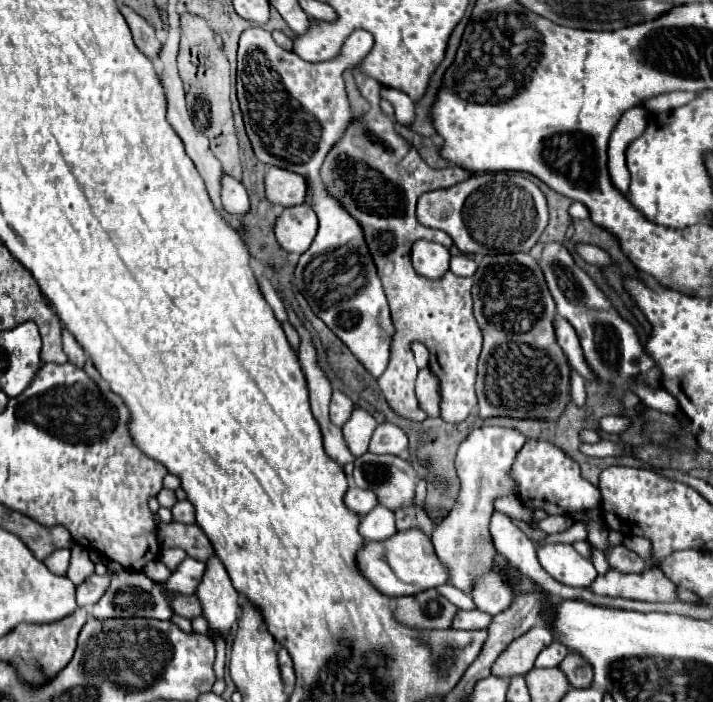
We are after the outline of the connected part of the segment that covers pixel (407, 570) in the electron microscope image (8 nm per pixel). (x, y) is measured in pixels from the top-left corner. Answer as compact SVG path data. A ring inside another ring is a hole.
M416 529L396 531L396 535L384 541L368 541L366 547L358 553L358 567L368 577L368 581L388 597L414 595L418 591L444 585L450 577L446 575L446 567L442 567L430 537Z

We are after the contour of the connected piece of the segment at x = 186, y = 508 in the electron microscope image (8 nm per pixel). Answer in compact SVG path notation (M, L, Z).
M178 501L172 507L172 515L174 515L174 521L178 523L196 523L196 511L190 501Z

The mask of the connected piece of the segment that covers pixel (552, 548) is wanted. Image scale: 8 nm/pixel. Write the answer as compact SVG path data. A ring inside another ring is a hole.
M544 543L536 547L536 555L548 575L570 587L590 587L598 575L594 565L566 543Z

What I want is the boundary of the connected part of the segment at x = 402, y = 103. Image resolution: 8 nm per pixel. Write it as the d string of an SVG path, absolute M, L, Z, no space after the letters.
M382 87L380 95L394 105L394 119L396 119L396 123L400 123L404 127L410 127L414 123L414 101L406 93L402 93L398 89Z

